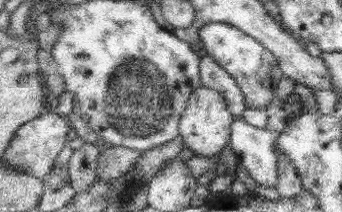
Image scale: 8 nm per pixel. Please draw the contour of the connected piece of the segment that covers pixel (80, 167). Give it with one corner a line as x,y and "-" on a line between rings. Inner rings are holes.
94,145
76,149
69,159
68,167
71,185
78,193
90,191
92,185
97,181
97,165
99,151

